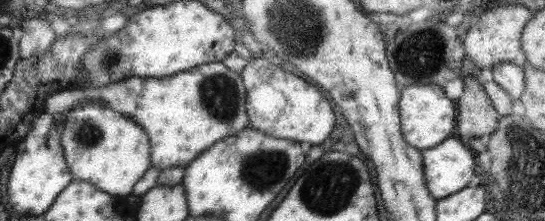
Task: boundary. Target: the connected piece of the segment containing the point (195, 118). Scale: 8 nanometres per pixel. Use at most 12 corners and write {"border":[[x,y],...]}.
{"border":[[222,62],[82,88],[141,125],[158,171],[249,126]]}

